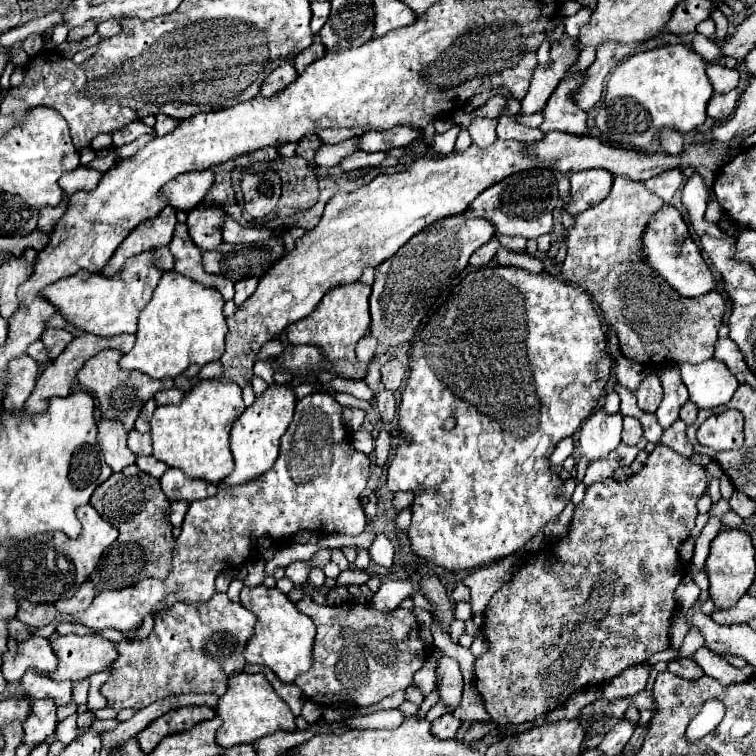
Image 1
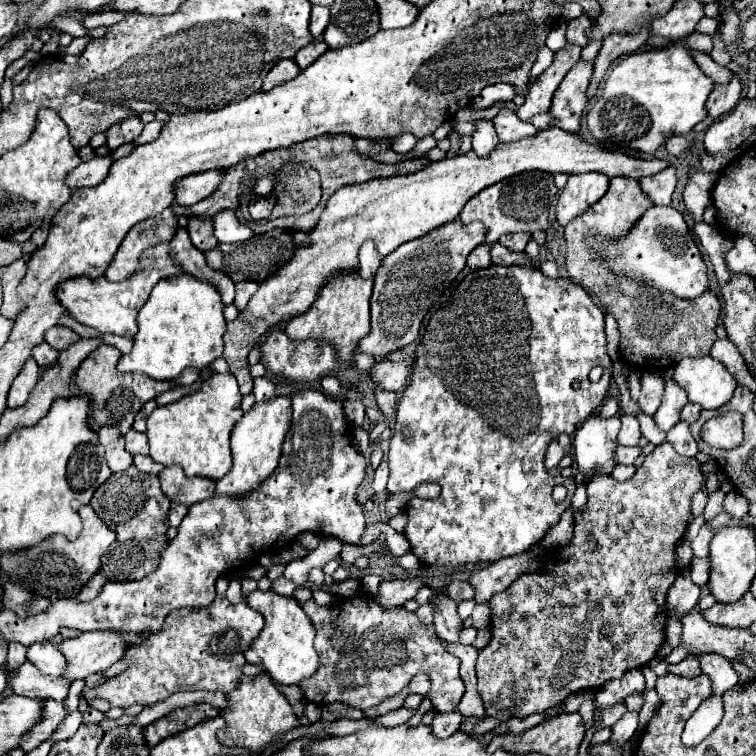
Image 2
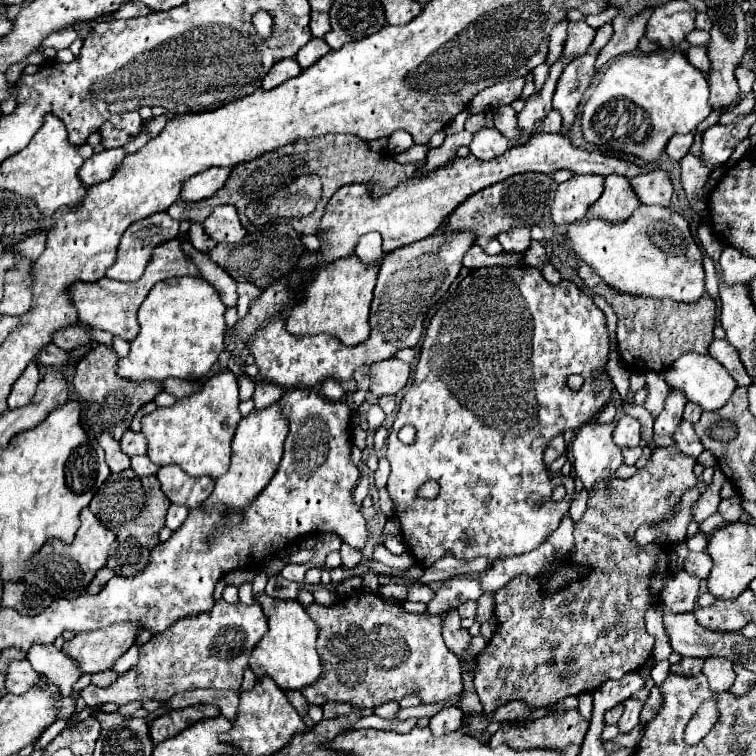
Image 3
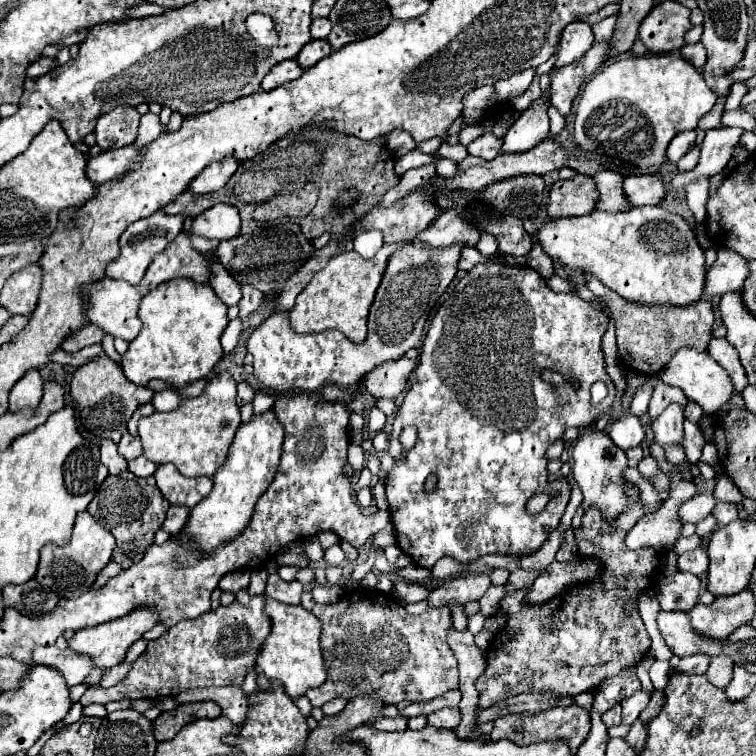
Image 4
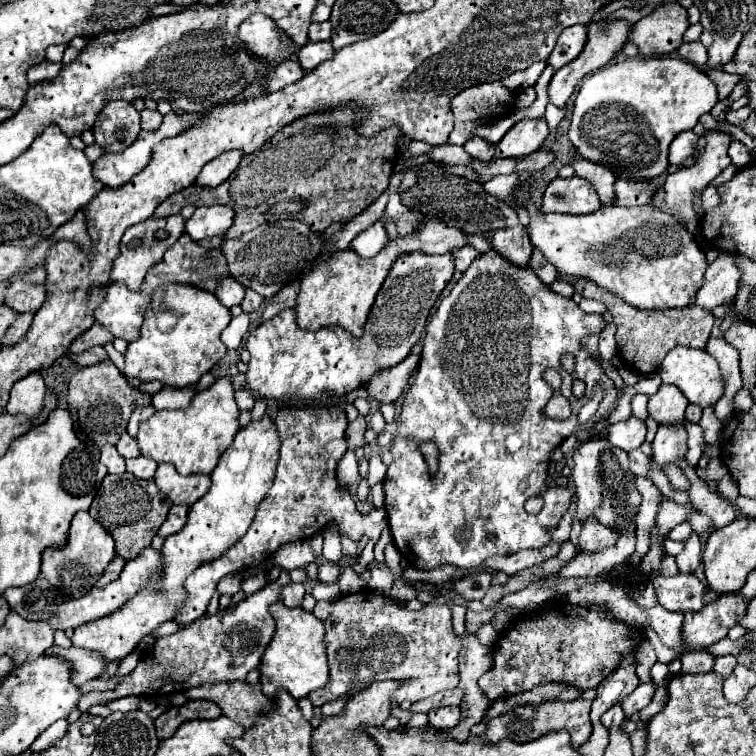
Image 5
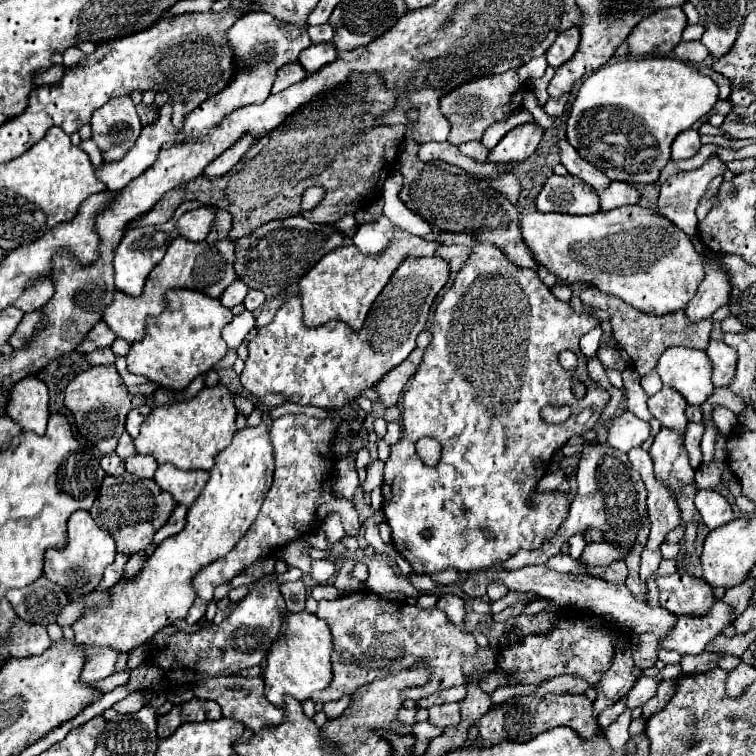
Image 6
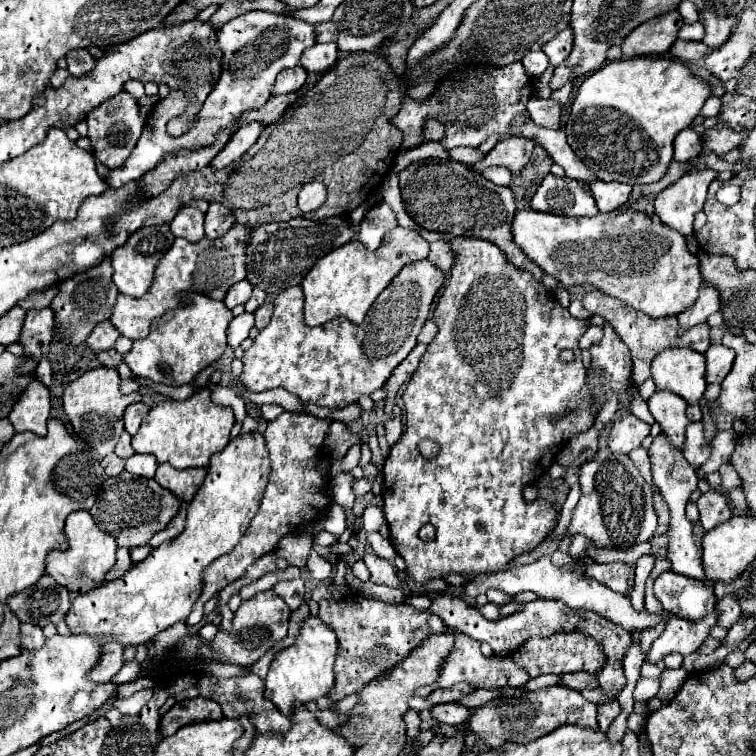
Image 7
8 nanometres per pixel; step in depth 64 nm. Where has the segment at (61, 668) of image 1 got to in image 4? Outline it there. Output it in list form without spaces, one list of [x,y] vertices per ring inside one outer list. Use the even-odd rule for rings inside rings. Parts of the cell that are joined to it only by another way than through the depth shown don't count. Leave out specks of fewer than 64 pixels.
[[[138,606],[138,608],[134,608],[130,614],[126,614],[126,616],[122,616],[122,618],[116,618],[116,620],[110,620],[110,622],[92,626],[92,628],[82,628],[82,630],[78,630],[78,632],[74,634],[74,638],[68,642],[68,646],[70,646],[74,652],[92,656],[92,660],[96,660],[96,666],[98,666],[98,668],[112,668],[112,666],[116,666],[116,664],[124,662],[128,648],[130,648],[138,638],[142,638],[144,632],[148,632],[150,628],[154,628],[158,622],[160,622],[160,612],[158,612],[156,608]]]

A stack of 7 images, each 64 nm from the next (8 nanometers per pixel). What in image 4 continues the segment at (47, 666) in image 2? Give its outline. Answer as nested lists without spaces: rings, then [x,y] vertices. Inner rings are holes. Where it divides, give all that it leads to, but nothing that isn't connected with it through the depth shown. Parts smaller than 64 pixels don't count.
[[[58,646],[38,648],[36,656],[32,656],[32,664],[48,664],[52,668],[60,668],[60,674],[68,686],[82,684],[84,678],[94,670],[94,664],[88,656],[78,654],[70,648],[60,650]]]

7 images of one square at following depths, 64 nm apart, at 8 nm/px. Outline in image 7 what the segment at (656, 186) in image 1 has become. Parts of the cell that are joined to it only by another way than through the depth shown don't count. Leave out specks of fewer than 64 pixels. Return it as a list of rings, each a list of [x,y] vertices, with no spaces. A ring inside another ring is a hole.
[[[592,180],[592,182],[588,182],[588,186],[590,186],[590,192],[592,192],[600,212],[616,210],[618,206],[622,206],[628,200],[628,196],[632,192],[632,186],[620,184],[620,182]]]

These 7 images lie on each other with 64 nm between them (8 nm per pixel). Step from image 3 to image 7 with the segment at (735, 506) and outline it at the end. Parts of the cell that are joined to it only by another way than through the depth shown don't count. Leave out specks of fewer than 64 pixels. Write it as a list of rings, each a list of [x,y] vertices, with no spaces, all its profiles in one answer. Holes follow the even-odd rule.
[[[708,490],[706,494],[702,494],[698,498],[696,504],[698,504],[698,512],[700,512],[700,524],[706,532],[732,516],[726,496],[718,490]]]

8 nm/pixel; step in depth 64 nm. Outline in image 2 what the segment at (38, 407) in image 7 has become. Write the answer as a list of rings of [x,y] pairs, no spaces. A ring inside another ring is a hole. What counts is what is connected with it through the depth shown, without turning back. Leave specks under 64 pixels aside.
[[[30,358],[30,360],[24,364],[22,372],[20,372],[20,374],[16,376],[16,380],[12,382],[12,388],[10,388],[10,392],[8,392],[8,408],[18,408],[18,406],[22,406],[22,404],[28,400],[32,388],[36,386],[38,378],[40,378],[38,364],[34,362],[34,358]]]

